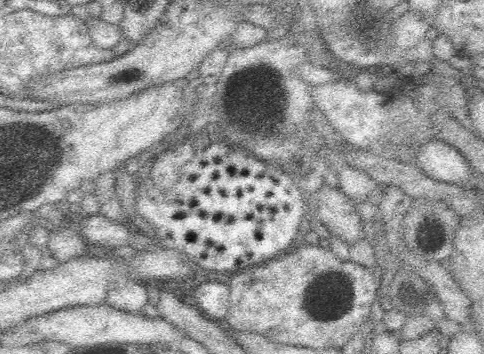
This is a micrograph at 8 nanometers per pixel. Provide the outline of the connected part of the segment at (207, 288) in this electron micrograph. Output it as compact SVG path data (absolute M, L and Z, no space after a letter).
M206 281L194 291L196 303L204 317L223 323L230 311L230 288L220 281Z

